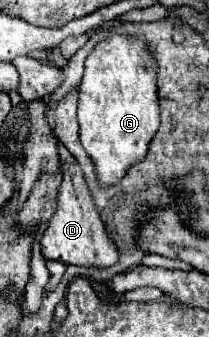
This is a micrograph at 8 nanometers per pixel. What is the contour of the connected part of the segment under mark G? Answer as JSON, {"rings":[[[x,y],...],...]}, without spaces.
{"rings":[[[110,35],[98,43],[86,59],[78,97],[82,147],[94,163],[98,185],[112,187],[124,179],[130,167],[144,161],[150,141],[158,131],[160,111],[156,97],[156,69],[144,47],[144,39]]]}

